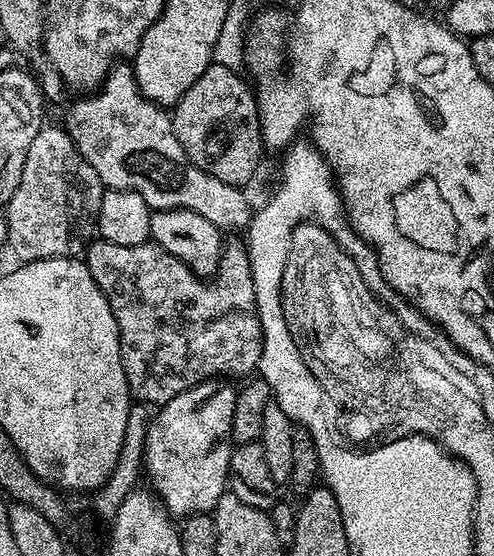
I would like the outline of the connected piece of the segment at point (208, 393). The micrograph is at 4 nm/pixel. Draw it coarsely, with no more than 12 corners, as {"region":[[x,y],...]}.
{"region":[[222,378],[153,413],[141,463],[171,517],[228,491],[238,388]]}

